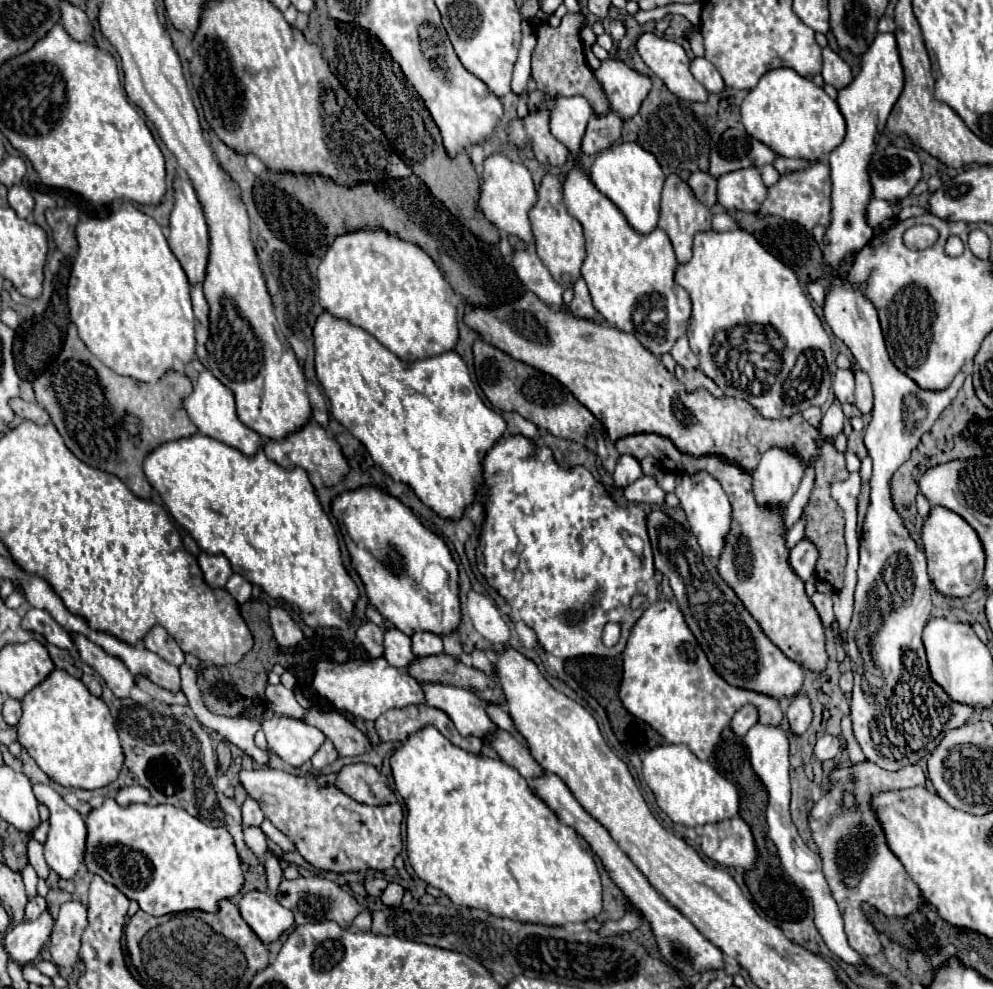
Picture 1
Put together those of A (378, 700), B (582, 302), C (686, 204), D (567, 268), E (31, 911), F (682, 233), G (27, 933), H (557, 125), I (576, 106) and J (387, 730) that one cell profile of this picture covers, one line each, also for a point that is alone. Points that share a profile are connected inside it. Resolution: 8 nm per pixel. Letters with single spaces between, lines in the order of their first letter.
A
B
C F
D
E
G
H I
J

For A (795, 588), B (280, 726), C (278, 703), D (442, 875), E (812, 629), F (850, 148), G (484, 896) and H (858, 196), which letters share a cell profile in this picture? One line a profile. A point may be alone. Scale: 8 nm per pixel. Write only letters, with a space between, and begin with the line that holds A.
A E
B
C
D G
F H

